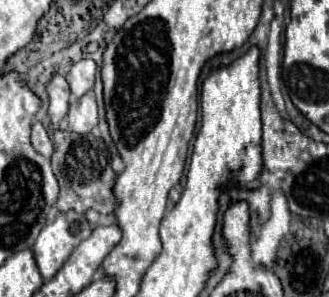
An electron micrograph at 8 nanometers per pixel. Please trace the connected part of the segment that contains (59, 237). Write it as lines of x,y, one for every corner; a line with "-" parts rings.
75,211
59,213
57,219
45,225
33,245
33,255
39,267
39,273
49,281
73,253
73,249
91,235
91,225
85,215

